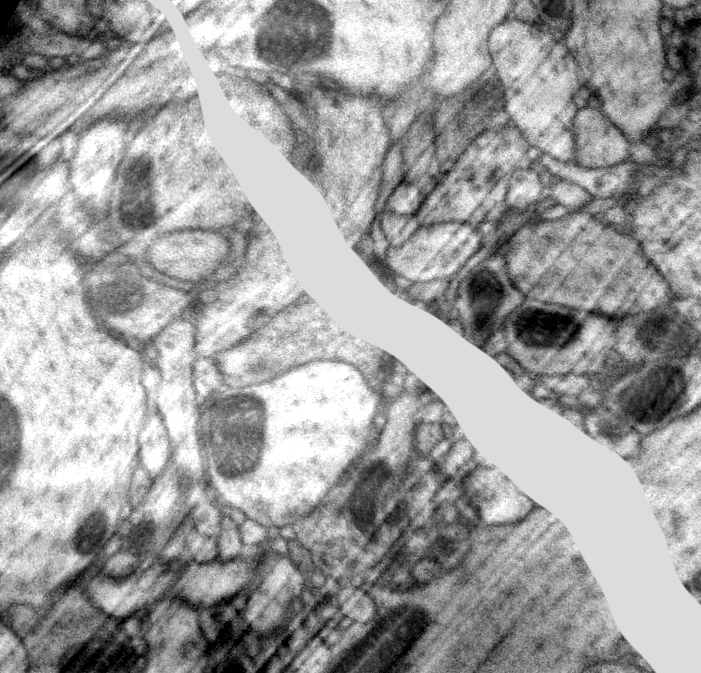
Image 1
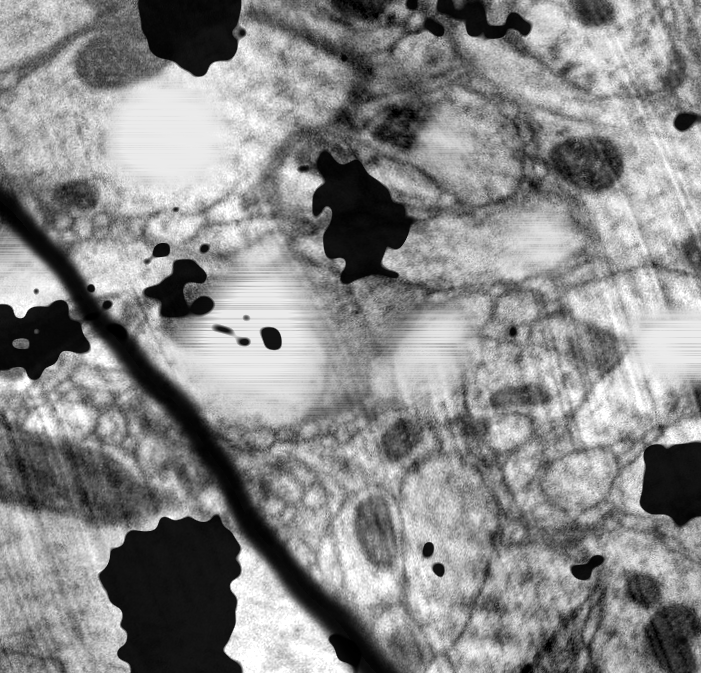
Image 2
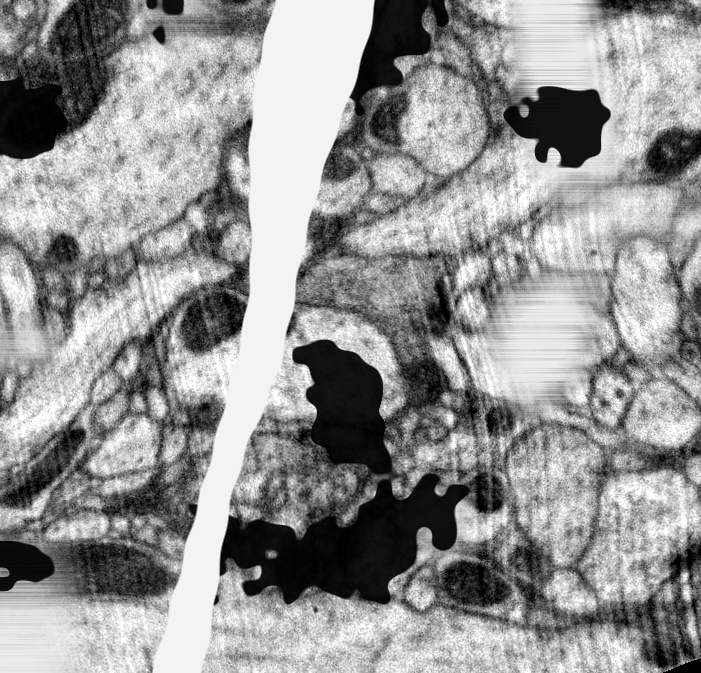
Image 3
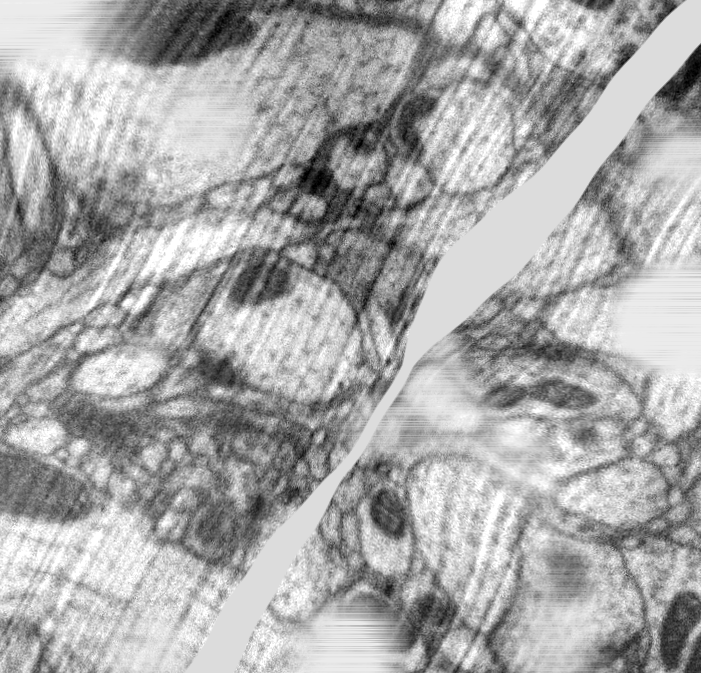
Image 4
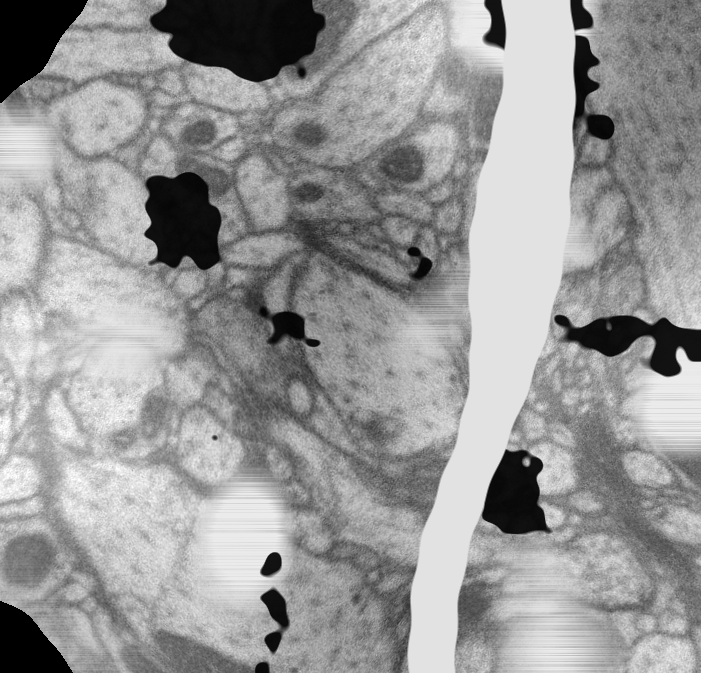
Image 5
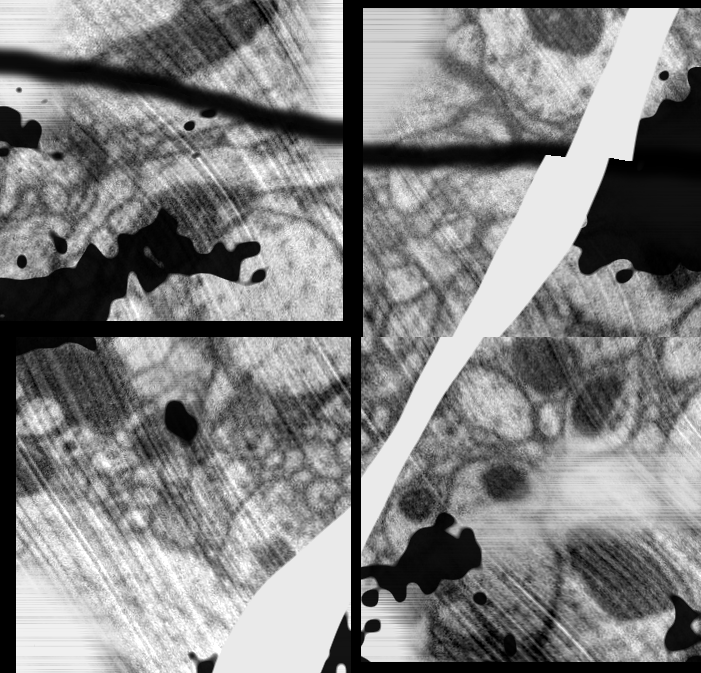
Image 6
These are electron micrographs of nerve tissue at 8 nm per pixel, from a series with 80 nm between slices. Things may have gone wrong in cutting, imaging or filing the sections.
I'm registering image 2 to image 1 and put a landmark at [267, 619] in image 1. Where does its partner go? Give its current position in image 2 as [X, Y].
[92, 362]

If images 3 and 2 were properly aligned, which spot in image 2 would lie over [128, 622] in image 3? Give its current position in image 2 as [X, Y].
[72, 554]

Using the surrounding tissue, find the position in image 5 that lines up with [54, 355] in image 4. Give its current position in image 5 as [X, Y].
[583, 522]

